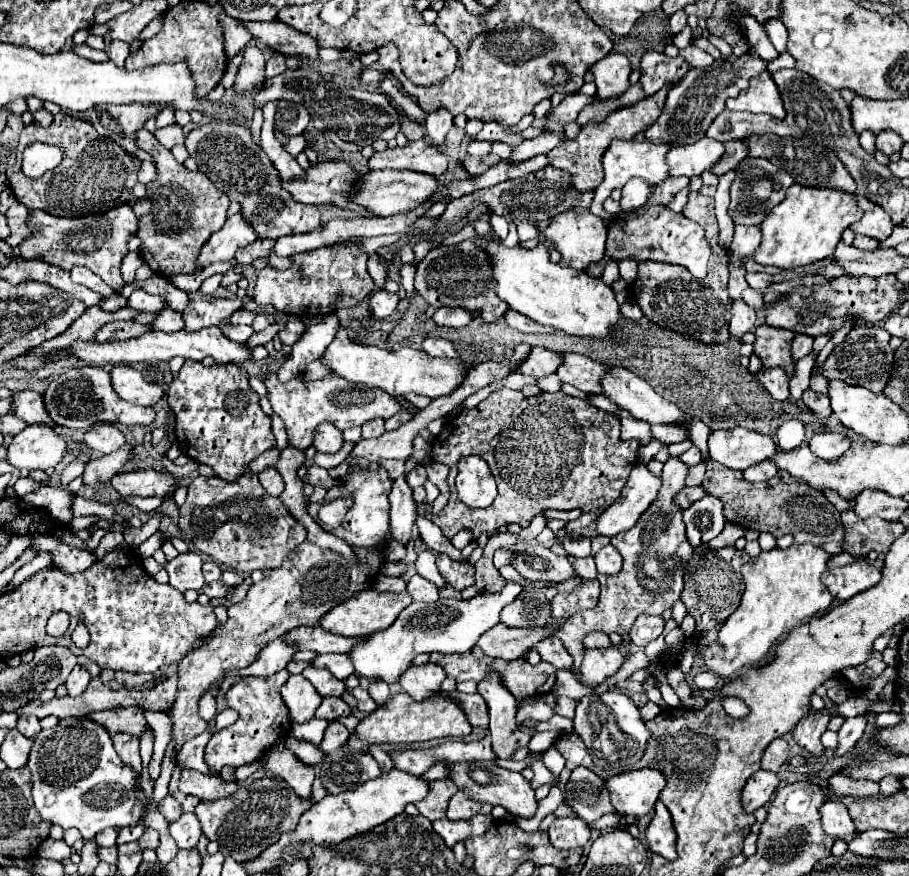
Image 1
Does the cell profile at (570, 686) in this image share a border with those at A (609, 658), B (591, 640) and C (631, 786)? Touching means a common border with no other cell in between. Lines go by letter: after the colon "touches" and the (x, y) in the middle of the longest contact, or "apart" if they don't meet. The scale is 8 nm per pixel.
A: touches (584, 683)
B: apart
C: apart

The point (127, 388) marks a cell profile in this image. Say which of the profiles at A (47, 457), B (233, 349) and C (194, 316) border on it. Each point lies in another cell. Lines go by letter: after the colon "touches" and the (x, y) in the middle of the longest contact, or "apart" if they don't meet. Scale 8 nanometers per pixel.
A: apart
B: touches (120, 364)
C: apart

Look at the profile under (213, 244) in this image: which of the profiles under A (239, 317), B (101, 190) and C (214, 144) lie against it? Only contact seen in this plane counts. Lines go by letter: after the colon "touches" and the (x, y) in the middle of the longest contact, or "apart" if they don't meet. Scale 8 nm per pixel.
A: apart
B: apart
C: touches (249, 224)

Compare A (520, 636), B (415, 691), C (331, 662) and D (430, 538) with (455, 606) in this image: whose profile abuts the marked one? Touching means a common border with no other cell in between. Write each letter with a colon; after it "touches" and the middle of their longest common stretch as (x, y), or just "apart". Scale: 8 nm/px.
A: touches (484, 633)
B: touches (403, 673)
C: touches (351, 662)
D: apart

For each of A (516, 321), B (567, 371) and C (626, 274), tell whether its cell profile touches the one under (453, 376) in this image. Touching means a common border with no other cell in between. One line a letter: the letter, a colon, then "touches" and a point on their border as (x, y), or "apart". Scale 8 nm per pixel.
A: apart
B: apart
C: apart

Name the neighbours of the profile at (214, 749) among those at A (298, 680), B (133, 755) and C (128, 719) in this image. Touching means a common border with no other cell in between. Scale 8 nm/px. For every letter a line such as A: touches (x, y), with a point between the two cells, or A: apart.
A: touches (285, 705)
B: apart
C: apart

